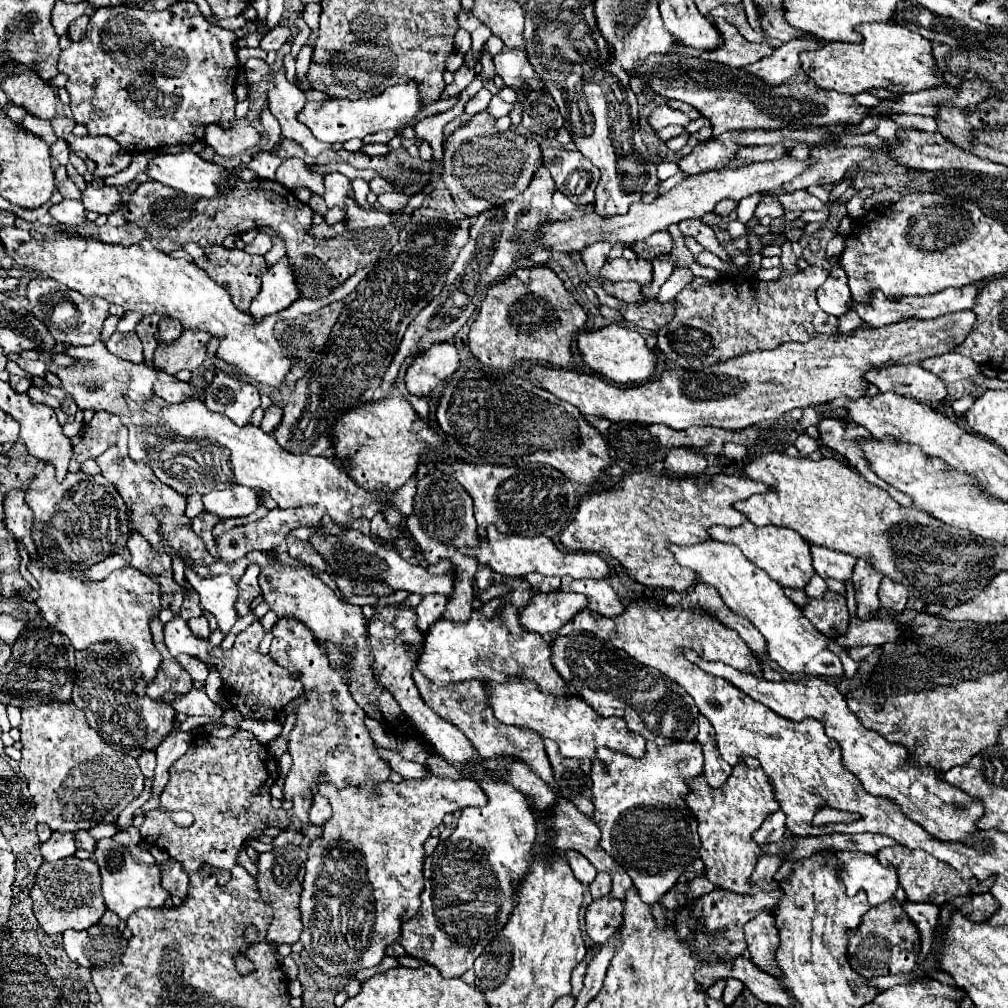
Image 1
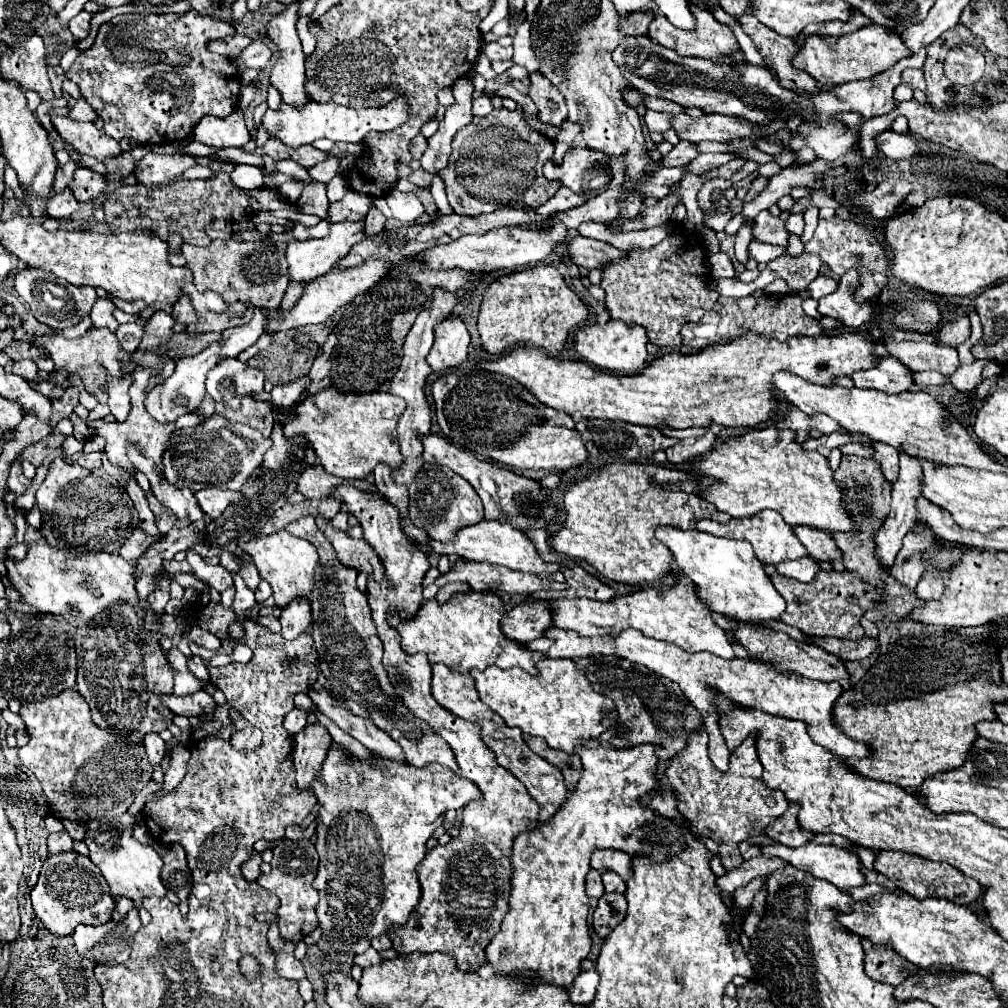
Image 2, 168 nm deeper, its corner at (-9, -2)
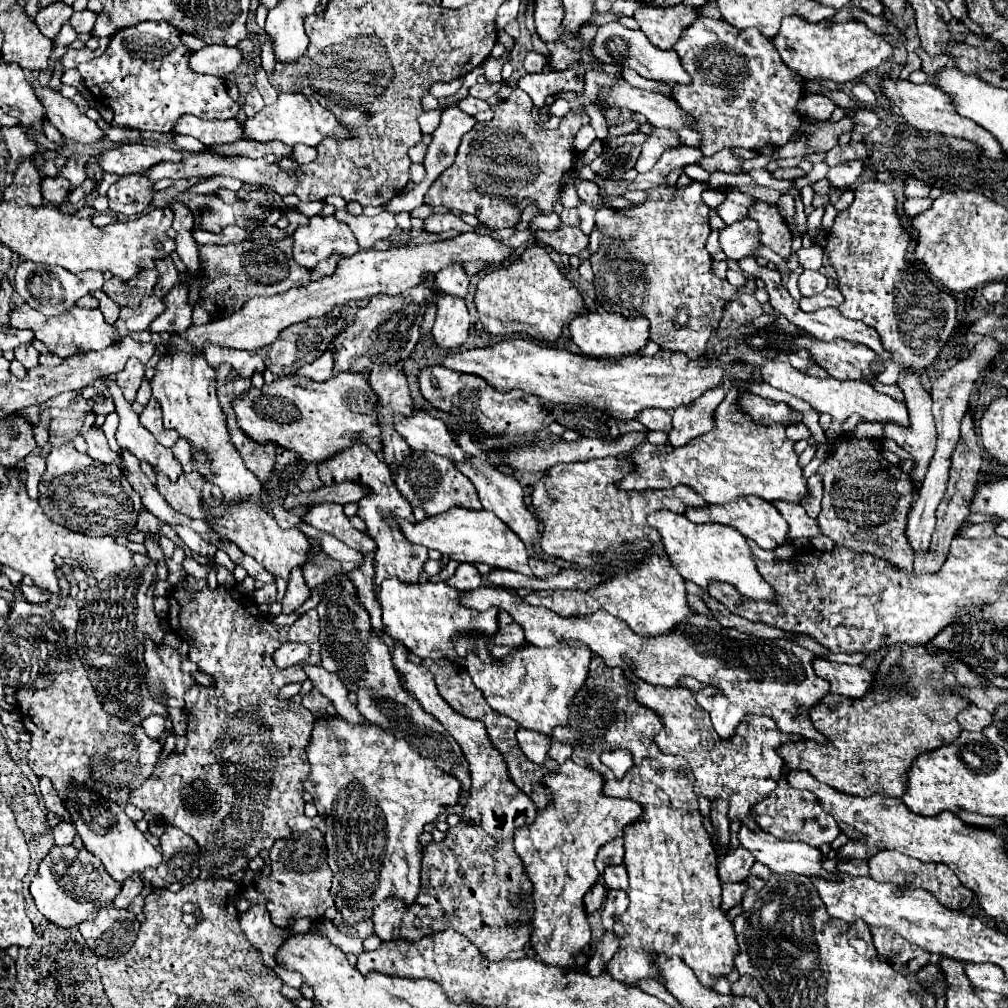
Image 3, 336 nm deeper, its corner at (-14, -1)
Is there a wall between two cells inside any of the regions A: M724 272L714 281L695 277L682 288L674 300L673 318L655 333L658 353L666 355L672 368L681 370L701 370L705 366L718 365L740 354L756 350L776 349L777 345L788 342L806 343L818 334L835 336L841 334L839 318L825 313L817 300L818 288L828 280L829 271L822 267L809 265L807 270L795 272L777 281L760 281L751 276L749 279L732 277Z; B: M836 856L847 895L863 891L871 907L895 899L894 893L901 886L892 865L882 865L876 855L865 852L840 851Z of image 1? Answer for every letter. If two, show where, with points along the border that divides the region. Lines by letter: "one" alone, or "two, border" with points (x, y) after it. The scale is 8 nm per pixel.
A: one
B: one

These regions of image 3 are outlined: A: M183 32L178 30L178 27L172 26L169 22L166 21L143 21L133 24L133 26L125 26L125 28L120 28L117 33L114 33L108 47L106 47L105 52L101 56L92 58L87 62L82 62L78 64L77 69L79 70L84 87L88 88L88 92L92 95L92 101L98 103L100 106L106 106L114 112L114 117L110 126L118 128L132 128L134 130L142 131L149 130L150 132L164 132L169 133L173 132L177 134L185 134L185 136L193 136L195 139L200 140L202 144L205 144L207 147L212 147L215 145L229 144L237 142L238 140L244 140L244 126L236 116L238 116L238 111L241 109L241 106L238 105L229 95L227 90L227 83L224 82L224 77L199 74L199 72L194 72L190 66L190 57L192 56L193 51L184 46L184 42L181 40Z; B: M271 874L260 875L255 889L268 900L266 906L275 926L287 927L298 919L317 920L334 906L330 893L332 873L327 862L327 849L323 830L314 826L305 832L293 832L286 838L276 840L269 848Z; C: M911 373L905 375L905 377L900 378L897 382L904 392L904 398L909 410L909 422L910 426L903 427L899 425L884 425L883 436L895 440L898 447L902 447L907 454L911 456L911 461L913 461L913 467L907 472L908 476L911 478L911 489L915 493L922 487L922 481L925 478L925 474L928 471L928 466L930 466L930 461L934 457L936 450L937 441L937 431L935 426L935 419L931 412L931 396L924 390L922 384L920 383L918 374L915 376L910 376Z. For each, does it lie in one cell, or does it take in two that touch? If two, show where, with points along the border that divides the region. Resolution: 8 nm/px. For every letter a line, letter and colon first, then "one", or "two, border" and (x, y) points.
A: two, border (235, 118), (203, 119), (196, 115), (185, 113), (176, 121), (173, 131)
B: one
C: one

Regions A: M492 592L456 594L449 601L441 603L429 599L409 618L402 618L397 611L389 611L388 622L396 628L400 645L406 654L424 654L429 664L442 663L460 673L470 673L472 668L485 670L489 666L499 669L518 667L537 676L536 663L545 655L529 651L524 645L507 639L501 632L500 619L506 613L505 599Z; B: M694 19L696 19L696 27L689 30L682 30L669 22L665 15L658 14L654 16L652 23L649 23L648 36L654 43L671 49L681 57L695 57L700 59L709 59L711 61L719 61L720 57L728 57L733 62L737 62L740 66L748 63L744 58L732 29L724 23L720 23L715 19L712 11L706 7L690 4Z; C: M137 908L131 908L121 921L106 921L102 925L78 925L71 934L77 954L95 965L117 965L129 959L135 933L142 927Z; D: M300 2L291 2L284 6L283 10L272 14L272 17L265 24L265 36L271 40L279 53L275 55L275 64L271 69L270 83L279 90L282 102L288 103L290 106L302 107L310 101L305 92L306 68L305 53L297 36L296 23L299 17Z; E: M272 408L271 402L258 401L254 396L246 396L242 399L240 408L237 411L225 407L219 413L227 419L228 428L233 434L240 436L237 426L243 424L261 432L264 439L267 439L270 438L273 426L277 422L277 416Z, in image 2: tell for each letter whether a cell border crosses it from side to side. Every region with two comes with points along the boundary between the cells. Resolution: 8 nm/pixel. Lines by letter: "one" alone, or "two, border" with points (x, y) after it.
A: one
B: one
C: one
D: one
E: one

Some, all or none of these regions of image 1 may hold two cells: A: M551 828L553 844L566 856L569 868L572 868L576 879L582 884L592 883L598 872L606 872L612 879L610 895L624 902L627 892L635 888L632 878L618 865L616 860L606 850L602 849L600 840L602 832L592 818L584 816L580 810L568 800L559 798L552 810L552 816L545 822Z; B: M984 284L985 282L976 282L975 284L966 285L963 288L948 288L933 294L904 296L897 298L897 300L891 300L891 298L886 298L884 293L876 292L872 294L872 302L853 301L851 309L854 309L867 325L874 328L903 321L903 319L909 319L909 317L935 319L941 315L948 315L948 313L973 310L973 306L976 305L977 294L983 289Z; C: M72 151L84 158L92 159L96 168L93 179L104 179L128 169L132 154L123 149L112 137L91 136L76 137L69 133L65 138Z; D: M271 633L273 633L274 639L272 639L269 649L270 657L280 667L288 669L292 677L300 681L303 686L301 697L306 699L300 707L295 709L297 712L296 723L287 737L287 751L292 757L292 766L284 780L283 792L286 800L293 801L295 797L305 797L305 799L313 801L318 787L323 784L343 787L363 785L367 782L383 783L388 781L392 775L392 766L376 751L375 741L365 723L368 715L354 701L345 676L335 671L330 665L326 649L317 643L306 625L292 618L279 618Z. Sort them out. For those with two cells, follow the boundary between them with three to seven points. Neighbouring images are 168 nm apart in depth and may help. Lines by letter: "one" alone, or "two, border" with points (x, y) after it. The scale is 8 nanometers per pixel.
A: two, border (561, 852), (569, 848), (576, 850), (598, 871)
B: one
C: one
D: one

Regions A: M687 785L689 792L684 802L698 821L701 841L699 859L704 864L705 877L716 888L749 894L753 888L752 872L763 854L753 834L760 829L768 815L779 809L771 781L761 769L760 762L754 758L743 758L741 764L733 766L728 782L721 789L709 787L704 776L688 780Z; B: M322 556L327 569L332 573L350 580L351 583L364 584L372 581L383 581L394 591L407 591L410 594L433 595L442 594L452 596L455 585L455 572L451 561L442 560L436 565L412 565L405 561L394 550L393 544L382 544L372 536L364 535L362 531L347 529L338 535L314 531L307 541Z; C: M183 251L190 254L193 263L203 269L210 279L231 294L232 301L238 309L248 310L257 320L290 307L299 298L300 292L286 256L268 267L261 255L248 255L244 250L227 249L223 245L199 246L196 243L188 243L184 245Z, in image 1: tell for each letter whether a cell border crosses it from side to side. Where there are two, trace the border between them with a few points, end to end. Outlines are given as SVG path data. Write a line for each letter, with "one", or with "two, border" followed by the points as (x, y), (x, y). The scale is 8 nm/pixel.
A: one
B: one
C: two, border (268, 267), (261, 275), (259, 290), (246, 309)

